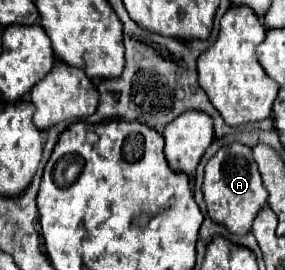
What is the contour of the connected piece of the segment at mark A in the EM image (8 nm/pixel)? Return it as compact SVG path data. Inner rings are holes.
M233 142L217 150L217 154L205 166L203 198L213 222L225 224L235 234L247 234L251 230L255 214L267 204L267 190L261 182L261 174L249 146Z

